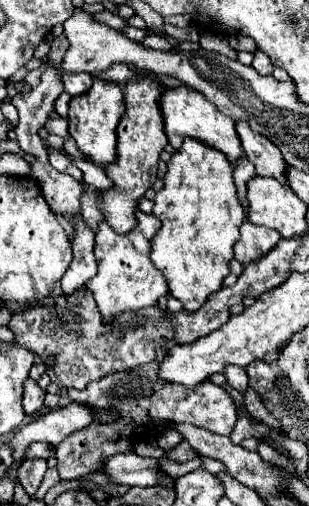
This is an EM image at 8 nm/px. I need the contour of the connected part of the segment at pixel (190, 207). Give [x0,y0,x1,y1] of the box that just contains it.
[151,138,245,312]

